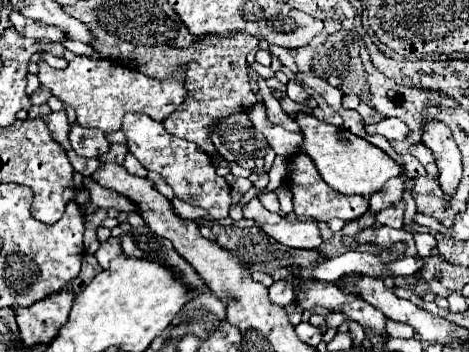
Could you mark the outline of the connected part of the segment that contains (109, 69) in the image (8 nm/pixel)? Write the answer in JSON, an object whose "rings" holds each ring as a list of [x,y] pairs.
{"rings":[[[75,57],[65,69],[53,69],[45,61],[39,61],[39,81],[51,89],[57,99],[75,107],[77,123],[81,127],[97,127],[103,133],[119,131],[123,115],[129,111],[145,113],[155,121],[165,121],[183,103],[187,93],[183,67],[175,77],[155,79],[101,57]]]}

